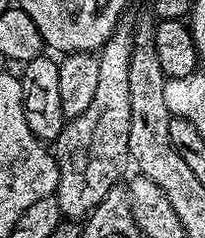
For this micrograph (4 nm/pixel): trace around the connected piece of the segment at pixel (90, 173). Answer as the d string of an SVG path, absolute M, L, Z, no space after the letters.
M124 16L119 19L119 25L111 33L103 49L98 51L98 85L89 108L70 119L53 143L55 163L59 169L54 197L59 199L59 207L67 220L83 220L91 215L97 204L105 200L107 193L116 189L118 182L115 181L122 176L123 165L128 165L129 162L129 58L133 56L135 47L135 22L129 18Z

